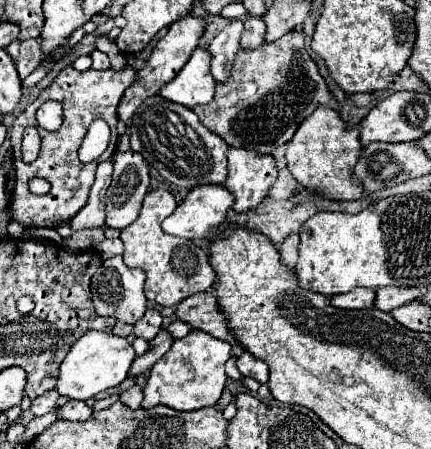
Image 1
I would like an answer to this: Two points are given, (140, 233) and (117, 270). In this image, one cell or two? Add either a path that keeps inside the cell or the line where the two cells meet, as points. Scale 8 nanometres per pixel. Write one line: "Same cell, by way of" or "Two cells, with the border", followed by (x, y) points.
Two cells, with the border (122, 256), (123, 261), (125, 262), (125, 265), (127, 265), (127, 267), (139, 268), (145, 272), (146, 279), (144, 282), (144, 294), (150, 304)

